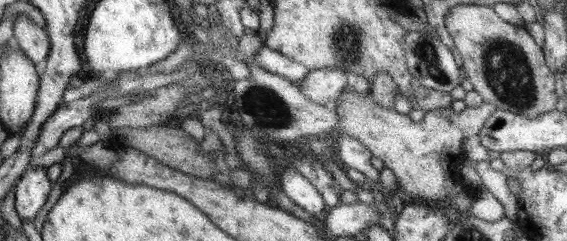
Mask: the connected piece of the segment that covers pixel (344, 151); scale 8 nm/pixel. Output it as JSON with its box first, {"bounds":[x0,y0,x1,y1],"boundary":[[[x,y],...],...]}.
{"bounds":[334,133,378,183],"boundary":[[[334,133],[338,144],[338,162],[341,162],[345,169],[352,168],[363,173],[369,183],[378,182],[378,169],[372,165],[373,153],[358,138],[350,134]]]}

